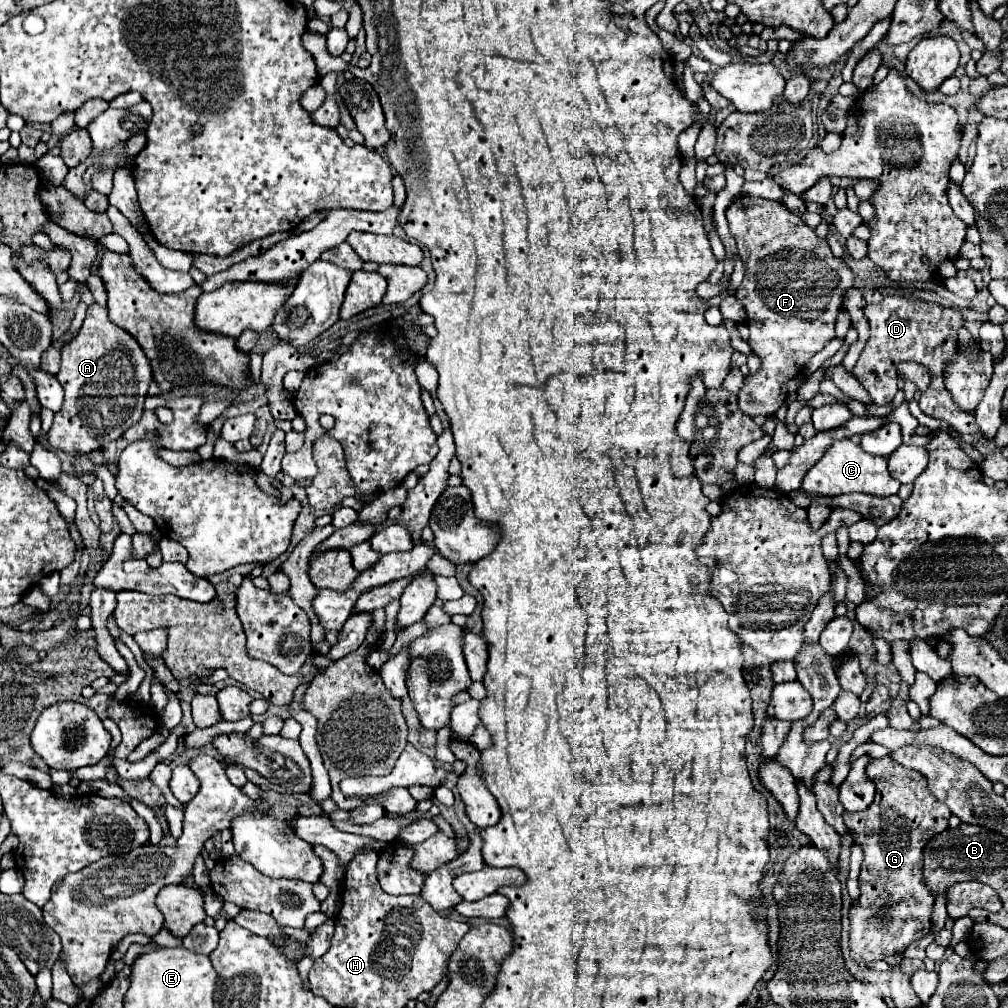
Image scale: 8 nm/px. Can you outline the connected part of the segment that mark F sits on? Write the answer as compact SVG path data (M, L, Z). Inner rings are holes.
M742 195L732 201L732 205L726 209L726 219L730 233L736 241L738 255L744 263L744 281L736 291L738 301L746 309L746 325L750 329L748 345L752 351L760 357L762 367L756 375L748 375L744 379L744 387L738 393L738 405L740 409L750 415L770 415L776 413L786 395L780 391L780 387L802 373L802 367L810 361L814 353L818 353L832 337L834 337L834 323L836 315L842 307L842 299L846 289L854 281L854 273L846 265L844 259L838 259L832 255L828 243L802 221L802 217L794 215L786 209L780 201L766 201L760 197Z

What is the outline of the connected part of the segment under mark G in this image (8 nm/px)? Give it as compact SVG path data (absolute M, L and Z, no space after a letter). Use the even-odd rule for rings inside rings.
M890 757L872 759L866 767L868 779L876 785L874 803L862 813L844 813L844 823L852 833L854 841L864 851L862 871L860 871L860 899L850 909L850 947L852 957L860 961L860 965L870 965L870 961L884 959L888 955L904 953L904 949L930 933L932 921L930 913L934 907L934 897L928 893L922 883L922 847L926 841L948 829L950 809L936 801L934 795L926 787L926 777L914 769L906 769Z

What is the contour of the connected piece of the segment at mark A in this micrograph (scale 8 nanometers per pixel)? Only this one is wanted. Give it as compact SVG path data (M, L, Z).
M92 303L76 339L62 347L62 365L56 377L66 395L62 411L54 415L48 431L48 443L56 451L74 455L104 449L110 441L120 439L130 425L138 423L152 383L152 369L138 341L108 319L106 307Z

